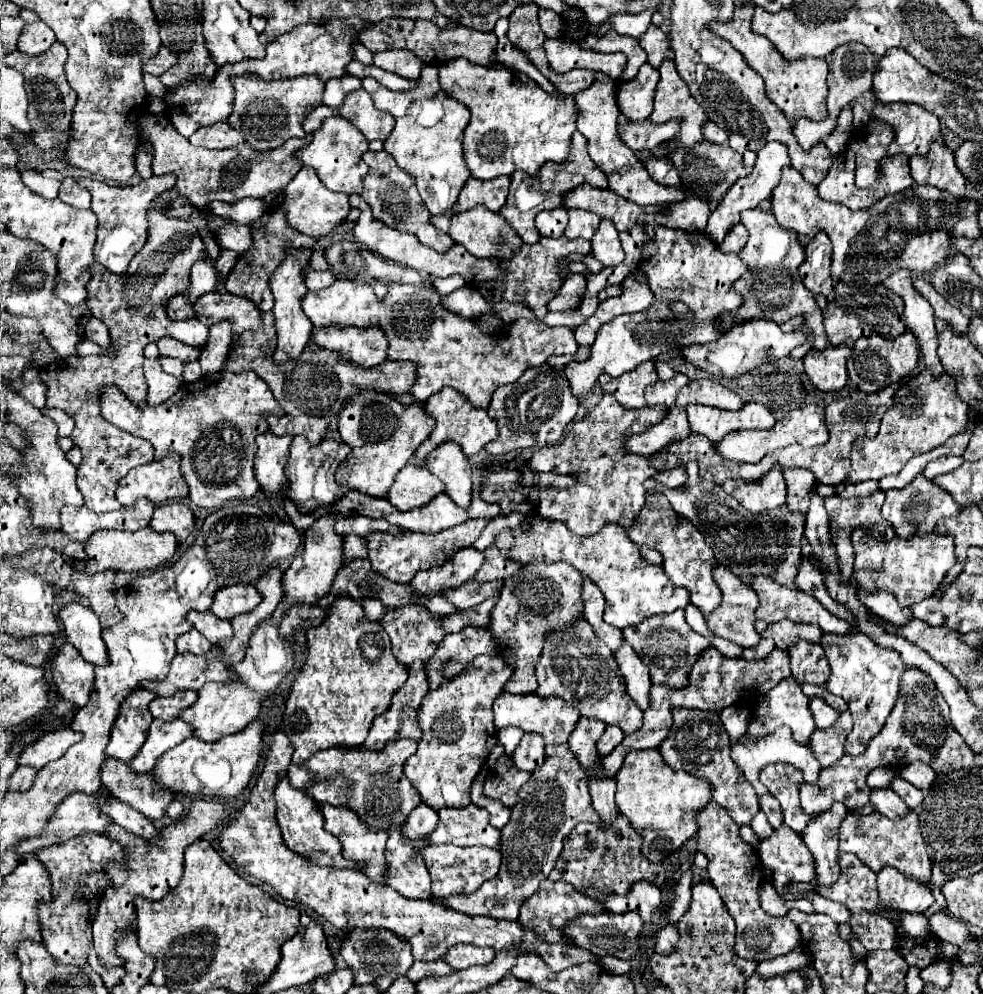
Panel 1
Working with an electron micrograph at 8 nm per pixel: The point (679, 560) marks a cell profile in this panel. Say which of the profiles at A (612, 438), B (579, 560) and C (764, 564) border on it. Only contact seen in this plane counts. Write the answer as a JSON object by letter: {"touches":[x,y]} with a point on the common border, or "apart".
{"A":{"touches":[639,511]},"B":{"touches":[674,583]},"C":{"touches":[697,529]}}

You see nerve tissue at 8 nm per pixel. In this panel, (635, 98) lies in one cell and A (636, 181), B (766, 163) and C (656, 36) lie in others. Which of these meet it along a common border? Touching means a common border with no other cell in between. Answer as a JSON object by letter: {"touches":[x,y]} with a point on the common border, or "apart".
{"A":{"touches":[616,99]},"B":"apart","C":{"touches":[652,66]}}

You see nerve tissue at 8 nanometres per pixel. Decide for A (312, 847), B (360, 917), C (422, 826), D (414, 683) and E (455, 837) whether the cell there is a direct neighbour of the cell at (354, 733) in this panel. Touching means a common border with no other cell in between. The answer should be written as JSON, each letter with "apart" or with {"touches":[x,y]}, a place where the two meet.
{"A":"apart","B":{"touches":[289,741]},"C":"apart","D":{"touches":[382,713]},"E":"apart"}

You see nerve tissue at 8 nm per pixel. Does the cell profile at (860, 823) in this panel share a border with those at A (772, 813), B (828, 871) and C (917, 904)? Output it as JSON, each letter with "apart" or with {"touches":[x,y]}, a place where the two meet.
{"A":"apart","B":{"touches":[839,828]},"C":{"touches":[904,874]}}

